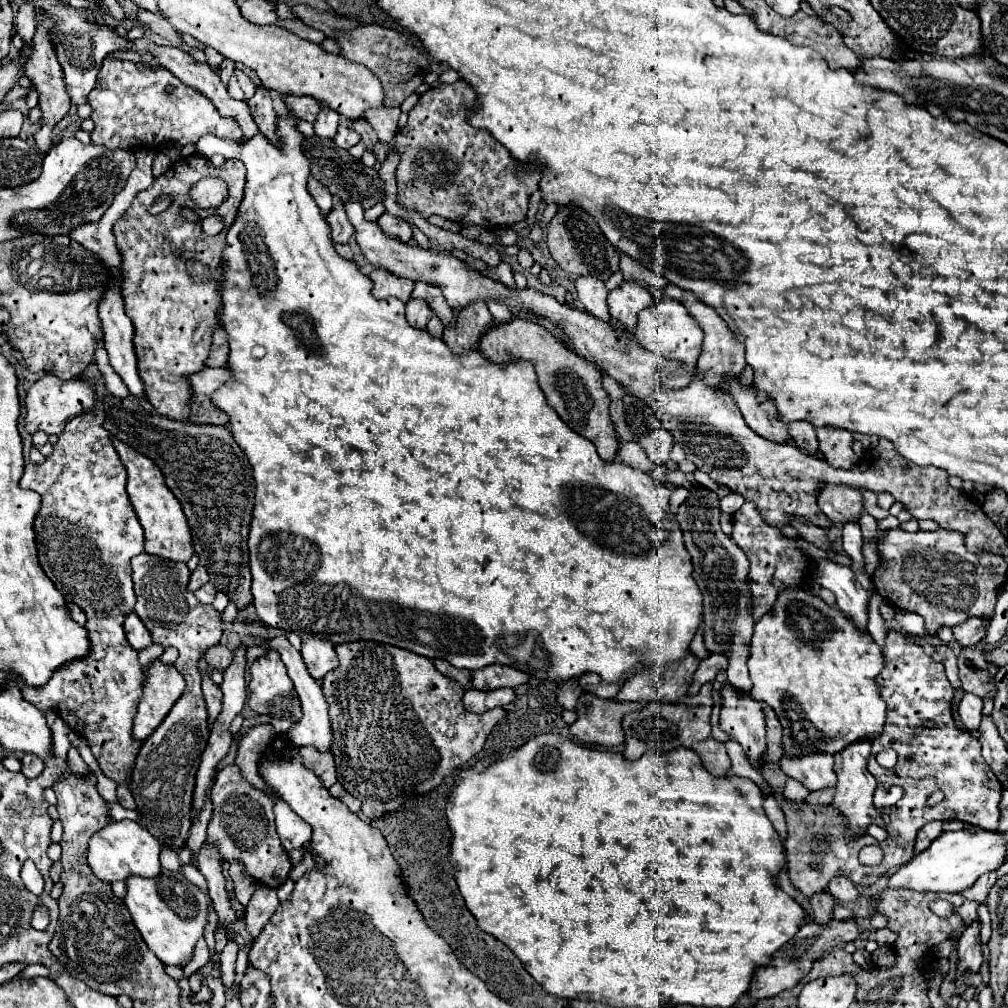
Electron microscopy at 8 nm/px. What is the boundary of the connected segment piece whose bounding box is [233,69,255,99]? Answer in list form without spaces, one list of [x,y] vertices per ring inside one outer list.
[[[235,69],[233,75],[237,77],[237,81],[239,81],[239,85],[241,85],[243,93],[245,93],[245,99],[251,99],[253,93],[255,93],[255,83],[253,83],[253,81],[243,73],[243,71],[239,71],[239,69]]]

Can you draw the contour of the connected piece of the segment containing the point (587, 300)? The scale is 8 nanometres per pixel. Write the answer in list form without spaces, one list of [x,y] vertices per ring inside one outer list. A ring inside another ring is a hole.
[[[581,275],[575,281],[577,287],[577,297],[583,303],[585,311],[591,313],[597,319],[607,321],[609,311],[607,311],[607,287],[603,279],[591,277],[591,275]]]

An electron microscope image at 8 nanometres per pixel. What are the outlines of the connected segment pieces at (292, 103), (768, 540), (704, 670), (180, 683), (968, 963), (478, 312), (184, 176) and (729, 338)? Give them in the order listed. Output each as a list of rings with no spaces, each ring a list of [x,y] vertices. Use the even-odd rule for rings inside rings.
[[[285,95],[287,105],[299,115],[299,119],[305,119],[309,123],[317,121],[317,115],[321,111],[321,103],[315,97],[295,97],[295,95]]]
[[[747,501],[741,505],[741,509],[735,511],[733,515],[733,533],[731,539],[739,543],[739,547],[745,551],[749,559],[749,591],[751,591],[751,601],[753,601],[753,615],[755,621],[759,621],[775,603],[779,587],[797,587],[807,579],[807,567],[809,561],[807,557],[793,545],[793,541],[785,535],[781,535],[779,529],[767,525],[759,511],[755,509],[755,503]]]
[[[713,653],[711,657],[699,661],[699,667],[697,671],[693,673],[693,681],[689,685],[689,695],[695,695],[703,683],[709,683],[715,679],[715,675],[727,667],[727,657],[725,655],[719,655],[719,653]]]
[[[153,659],[147,665],[143,695],[133,719],[133,733],[137,739],[147,739],[155,731],[173,703],[183,695],[183,689],[185,679],[173,665],[161,663],[159,659]]]
[[[975,919],[973,923],[967,925],[967,929],[963,931],[963,935],[959,937],[959,969],[957,973],[965,973],[965,969],[971,969],[973,973],[979,971],[981,963],[983,963],[983,955],[981,955],[981,921]]]
[[[473,301],[457,313],[457,319],[445,327],[443,341],[455,353],[463,353],[467,349],[475,349],[479,335],[485,327],[493,323],[493,317],[483,301]]]
[[[193,153],[189,157],[181,157],[171,165],[167,175],[161,175],[155,179],[155,183],[149,187],[149,191],[141,191],[135,197],[135,203],[125,211],[125,215],[115,223],[115,239],[117,247],[123,257],[123,301],[125,311],[129,319],[135,323],[135,353],[139,355],[139,375],[145,385],[145,395],[149,403],[155,407],[155,411],[167,419],[189,423],[191,421],[191,403],[193,403],[193,389],[189,383],[189,377],[201,369],[205,369],[205,361],[211,353],[211,339],[213,329],[219,325],[219,313],[221,313],[221,279],[225,275],[225,257],[223,251],[227,247],[227,229],[233,225],[239,205],[243,201],[243,189],[245,189],[245,165],[239,159],[227,159],[221,169],[215,169],[209,159],[201,157],[199,153]],[[205,177],[217,177],[227,183],[229,197],[219,205],[211,209],[201,209],[191,199],[189,191],[195,183],[199,183]],[[161,195],[171,195],[173,201],[169,209],[165,209],[159,215],[151,215],[149,209]],[[179,207],[191,207],[197,211],[201,219],[209,215],[221,215],[225,219],[225,229],[217,237],[209,237],[203,233],[199,223],[187,223],[179,215]]]
[[[683,291],[683,299],[681,303],[685,305],[685,309],[689,311],[689,315],[699,323],[701,331],[703,331],[703,345],[701,345],[701,355],[697,359],[697,369],[705,375],[705,383],[711,387],[725,387],[723,377],[725,375],[735,375],[739,377],[743,367],[745,367],[745,355],[743,355],[743,337],[735,331],[729,329],[729,325],[717,315],[717,311],[713,307],[709,307],[707,303],[699,301],[699,297],[693,291]]]

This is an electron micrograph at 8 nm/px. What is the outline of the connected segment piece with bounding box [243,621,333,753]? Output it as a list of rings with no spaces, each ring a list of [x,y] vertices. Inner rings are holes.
[[[245,621],[243,627],[245,627],[245,631],[247,631],[247,635],[249,635],[251,639],[255,639],[255,641],[259,641],[259,643],[267,643],[269,649],[279,651],[281,661],[287,665],[289,677],[291,677],[291,681],[293,681],[297,693],[299,693],[301,709],[303,709],[303,719],[297,723],[295,729],[291,727],[291,731],[289,731],[291,741],[295,741],[299,747],[311,745],[311,747],[315,747],[315,749],[321,751],[321,753],[331,751],[331,745],[333,745],[333,731],[331,731],[329,709],[327,709],[329,705],[327,705],[327,699],[325,699],[325,695],[323,695],[323,691],[321,691],[321,685],[309,675],[309,671],[307,671],[307,667],[305,667],[305,663],[303,663],[301,653],[287,641],[287,637],[275,637],[275,635],[271,635],[271,633],[269,633],[269,627],[265,627],[265,625],[259,623],[259,621]]]

